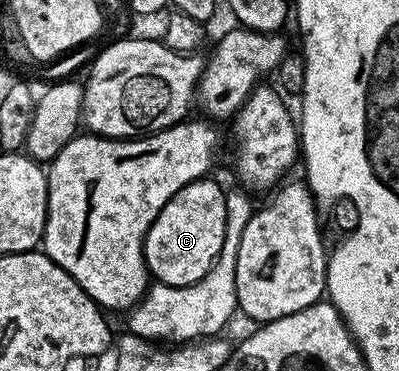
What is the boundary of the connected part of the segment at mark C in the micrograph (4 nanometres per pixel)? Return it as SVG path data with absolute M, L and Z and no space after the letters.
M199 179L185 185L168 199L152 227L148 227L142 254L147 274L159 285L184 287L204 279L224 247L227 190L210 180Z

